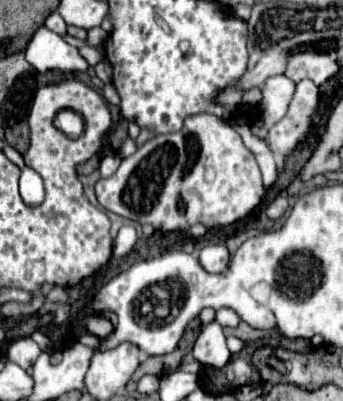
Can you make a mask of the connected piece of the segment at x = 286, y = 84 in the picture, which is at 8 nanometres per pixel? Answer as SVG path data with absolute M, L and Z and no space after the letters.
M275 75L265 81L261 91L261 121L257 121L251 129L257 137L267 137L267 129L287 113L289 101L295 93L295 81L287 75Z

